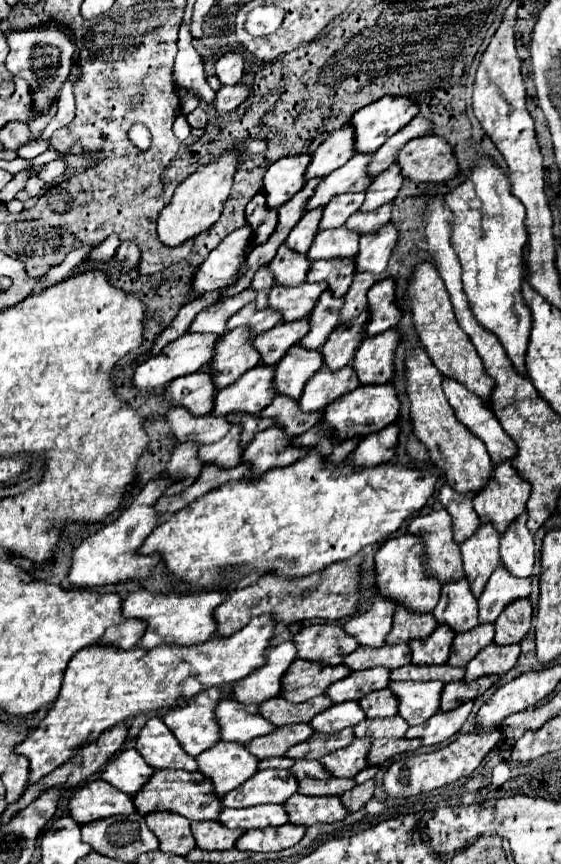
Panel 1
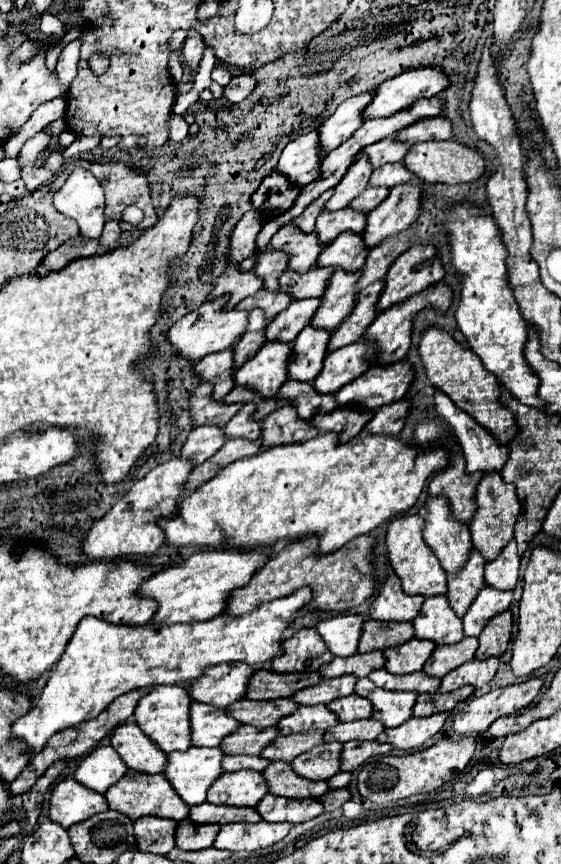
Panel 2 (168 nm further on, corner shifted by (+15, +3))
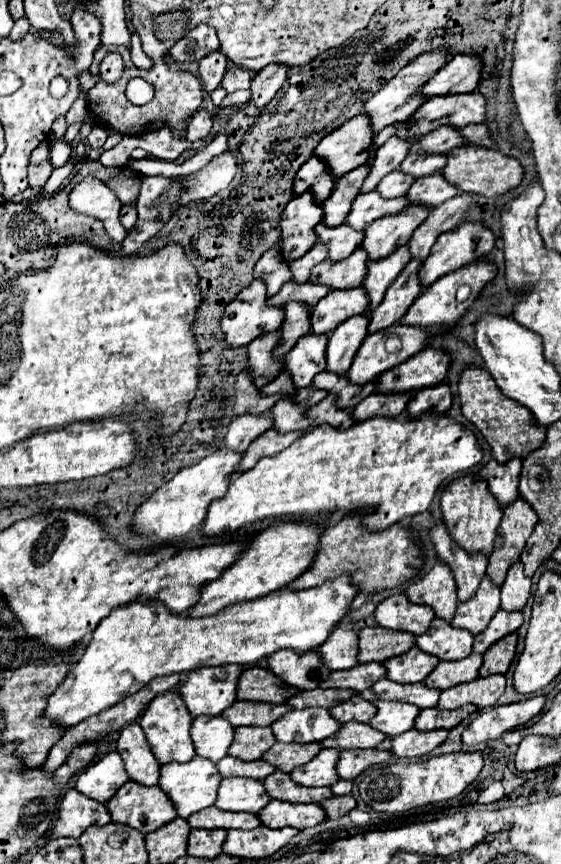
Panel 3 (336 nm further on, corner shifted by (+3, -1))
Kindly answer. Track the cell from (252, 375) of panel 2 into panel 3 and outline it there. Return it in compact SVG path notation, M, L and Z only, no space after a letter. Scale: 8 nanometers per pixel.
M306 334L286 354L284 366L286 366L286 372L292 374L296 390L310 386L314 376L324 370L324 364L326 364L324 348L326 348L326 344L328 344L328 336Z

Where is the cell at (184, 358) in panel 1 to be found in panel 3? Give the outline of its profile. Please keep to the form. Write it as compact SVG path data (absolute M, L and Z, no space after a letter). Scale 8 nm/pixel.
M254 280L254 284L244 288L232 304L228 304L220 326L226 334L224 340L228 340L232 348L248 346L254 338L280 328L284 322L284 306L268 306L266 300L264 280Z

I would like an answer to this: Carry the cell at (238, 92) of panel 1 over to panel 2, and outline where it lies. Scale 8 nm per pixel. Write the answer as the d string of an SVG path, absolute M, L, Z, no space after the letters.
M238 74L230 80L230 84L224 88L224 98L232 104L244 100L256 86L256 78L250 74Z

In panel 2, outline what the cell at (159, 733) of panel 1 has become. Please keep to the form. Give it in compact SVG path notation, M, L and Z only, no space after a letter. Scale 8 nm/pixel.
M132 720L114 728L112 746L130 770L156 774L166 768L168 754L162 752Z

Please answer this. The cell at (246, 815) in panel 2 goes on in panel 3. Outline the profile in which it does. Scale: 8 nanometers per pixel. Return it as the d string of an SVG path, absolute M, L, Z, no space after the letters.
M208 806L192 816L186 818L190 828L206 828L206 830L214 830L214 828L242 828L242 830L250 830L250 828L258 828L260 820L256 814L248 814L248 812L224 812L216 806Z

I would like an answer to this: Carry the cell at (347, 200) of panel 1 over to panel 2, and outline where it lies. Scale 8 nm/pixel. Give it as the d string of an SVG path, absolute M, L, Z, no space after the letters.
M362 158L356 164L352 164L352 168L348 168L348 172L340 180L340 184L336 184L336 188L332 188L334 194L328 200L328 206L324 206L324 210L334 212L334 210L346 208L366 188L370 174L372 174L372 166L368 164L368 160Z

